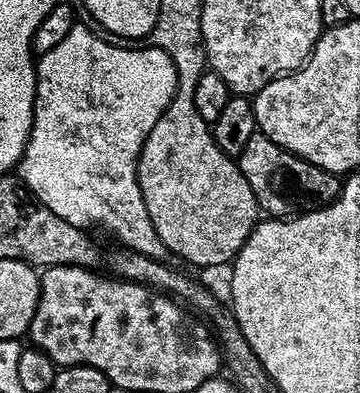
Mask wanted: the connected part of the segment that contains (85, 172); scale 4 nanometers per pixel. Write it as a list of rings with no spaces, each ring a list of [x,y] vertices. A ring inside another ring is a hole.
[[[75,23],[56,47],[36,58],[37,98],[29,142],[19,162],[19,180],[68,223],[80,227],[102,225],[121,240],[122,246],[139,253],[161,255],[166,247],[151,223],[151,215],[147,215],[147,203],[143,203],[137,178],[137,160],[147,135],[151,135],[151,127],[159,123],[177,93],[177,72],[175,63],[162,49],[148,48],[124,49],[112,45],[87,26]]]

